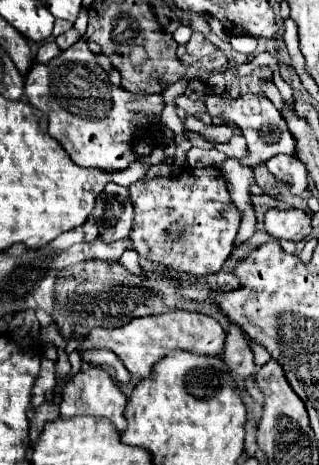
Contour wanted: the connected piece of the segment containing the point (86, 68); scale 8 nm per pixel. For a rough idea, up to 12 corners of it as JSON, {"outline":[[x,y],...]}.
{"outline":[[85,39],[35,63],[25,99],[77,165],[123,171],[157,93],[115,87]]}

